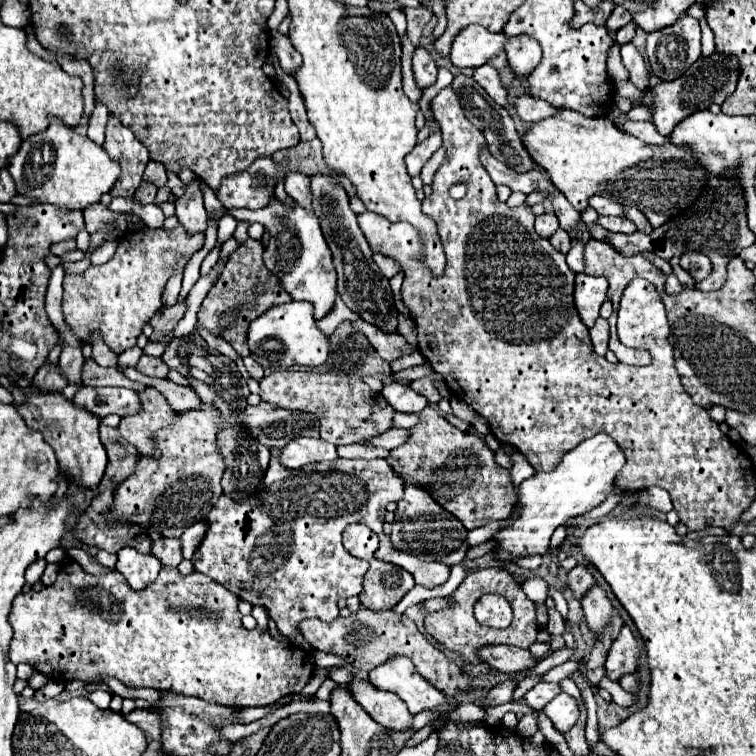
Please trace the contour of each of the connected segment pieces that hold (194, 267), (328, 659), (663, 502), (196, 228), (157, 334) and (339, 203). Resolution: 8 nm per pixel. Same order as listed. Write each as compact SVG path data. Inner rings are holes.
M200 250L198 254L192 256L190 264L186 266L184 270L184 280L182 280L182 290L180 290L180 296L178 296L178 302L182 302L186 298L186 294L190 292L190 288L194 286L194 282L200 278L200 262L206 258L206 252Z
M314 652L314 662L320 668L332 668L332 666L342 666L344 658L334 656L334 654L326 654L326 652Z
M646 488L638 494L638 506L650 506L668 514L672 510L672 500L664 488Z
M196 182L188 184L186 186L186 196L176 200L176 218L180 220L180 224L190 234L198 234L198 232L204 234L206 232L206 228L208 228L208 214L204 210L200 186Z
M186 302L174 304L170 308L162 308L162 312L150 320L150 326L154 328L154 334L150 336L150 342L168 344L170 342L170 334L174 332L176 324L182 320L184 312L186 312Z
M312 174L312 196L314 196L314 212L320 220L320 228L324 232L326 244L332 250L334 266L338 272L338 294L344 304L356 312L366 322L378 326L384 332L398 332L398 310L394 306L394 296L388 284L388 278L380 272L380 268L372 260L372 250L362 236L356 214L350 210L350 196L346 194L340 180L324 174Z

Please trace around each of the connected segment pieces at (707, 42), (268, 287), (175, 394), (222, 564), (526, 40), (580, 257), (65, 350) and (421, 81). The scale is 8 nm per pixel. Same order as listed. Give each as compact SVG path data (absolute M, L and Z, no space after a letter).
M704 18L700 20L700 26L702 26L702 54L712 56L714 54L714 36L712 36Z
M246 240L242 246L238 246L220 276L220 280L210 288L206 300L202 302L202 308L198 312L198 324L206 326L216 336L222 336L226 342L232 344L232 348L238 352L238 356L248 356L248 344L246 344L246 332L248 324L270 310L272 306L286 304L292 298L286 294L286 290L280 286L278 278L272 276L264 262L262 262L262 244L258 240Z
M120 368L120 372L122 372L126 378L130 378L130 380L142 382L142 384L146 384L146 386L154 386L154 388L168 400L168 404L170 404L170 408L172 408L174 412L180 412L180 410L186 410L186 408L196 408L196 406L200 404L194 390L184 388L184 386L176 386L176 384L172 384L172 382L166 380L166 378L148 378L148 376L136 372L134 368L126 368L126 370Z
M272 450L270 454L272 458L262 478L262 488L258 488L254 496L248 496L246 500L234 500L232 496L222 494L220 500L214 504L206 518L208 530L202 538L202 544L192 556L192 564L194 572L206 574L216 582L224 584L224 588L240 596L240 600L246 600L252 606L266 608L270 618L276 622L280 634L288 636L304 650L310 650L312 646L298 632L298 624L306 618L332 622L334 618L338 618L338 600L358 596L362 592L362 578L368 570L368 562L358 560L344 550L342 532L348 524L366 524L372 532L376 532L380 538L380 548L376 550L374 558L404 568L414 576L416 584L436 588L450 578L450 566L438 562L422 562L420 558L408 552L396 550L390 544L390 538L382 532L388 502L398 502L404 496L404 482L400 476L394 476L394 470L386 460L338 458L334 462L318 462L302 466L300 470L288 470L278 462L278 450Z
M512 36L506 42L506 54L508 54L508 64L514 70L518 78L530 74L542 58L540 44L536 40L530 40L530 36Z
M572 244L572 250L568 252L568 268L574 268L574 274L580 274L584 270L584 246Z
M68 344L62 346L62 354L60 354L60 368L62 368L62 376L66 376L68 384L80 384L80 374L82 374L82 348L72 348Z
M418 46L414 52L414 78L416 78L418 88L422 88L422 90L430 88L436 82L436 76L438 76L438 68L436 68L436 62L432 60L430 52L426 48Z

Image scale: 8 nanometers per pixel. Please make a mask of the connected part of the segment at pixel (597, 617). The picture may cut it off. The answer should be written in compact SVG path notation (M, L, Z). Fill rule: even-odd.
M594 584L594 588L590 588L590 592L582 596L580 604L584 608L590 630L596 632L596 636L600 636L612 616L612 602L608 600L606 592L598 584Z

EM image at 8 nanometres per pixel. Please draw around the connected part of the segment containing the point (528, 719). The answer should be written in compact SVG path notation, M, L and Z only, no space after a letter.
M533 714L524 715L516 726L516 730L523 737L532 736L537 729L537 719Z

